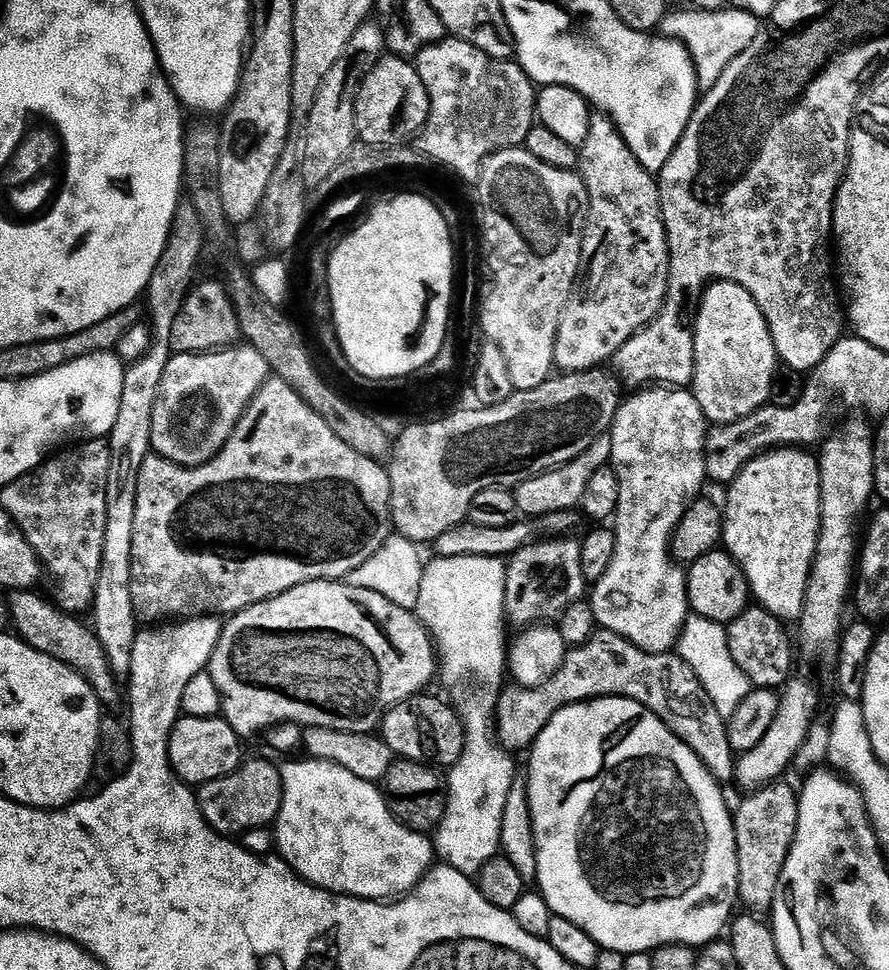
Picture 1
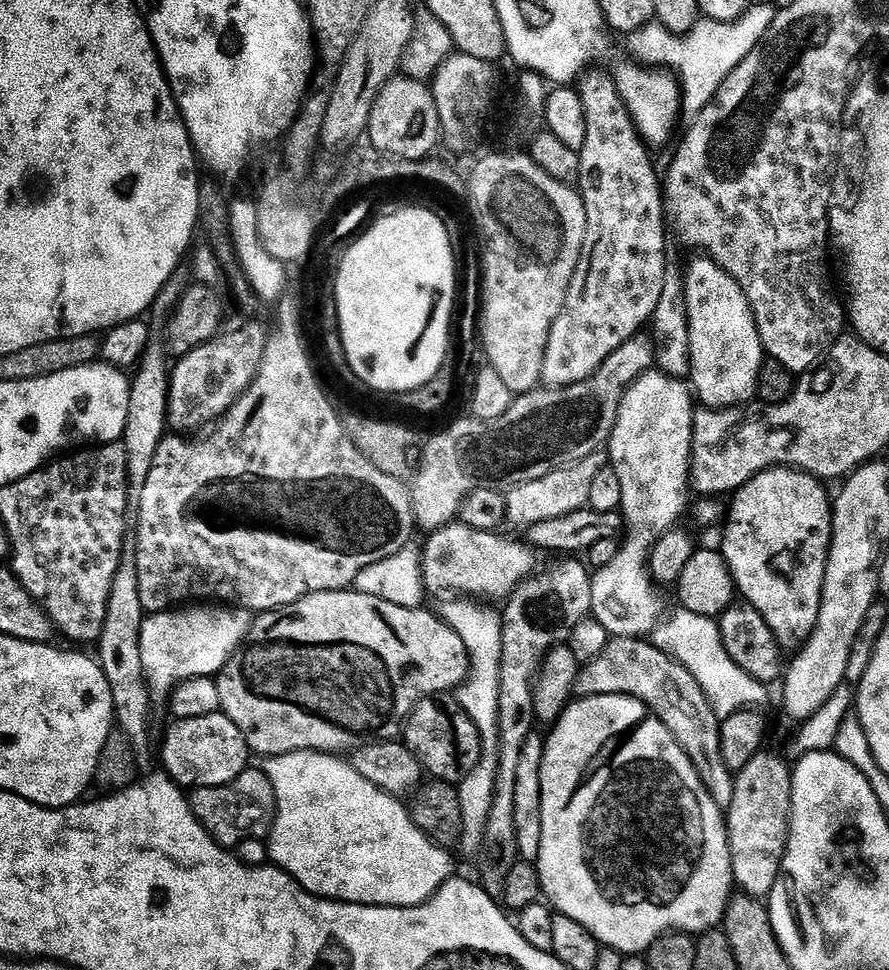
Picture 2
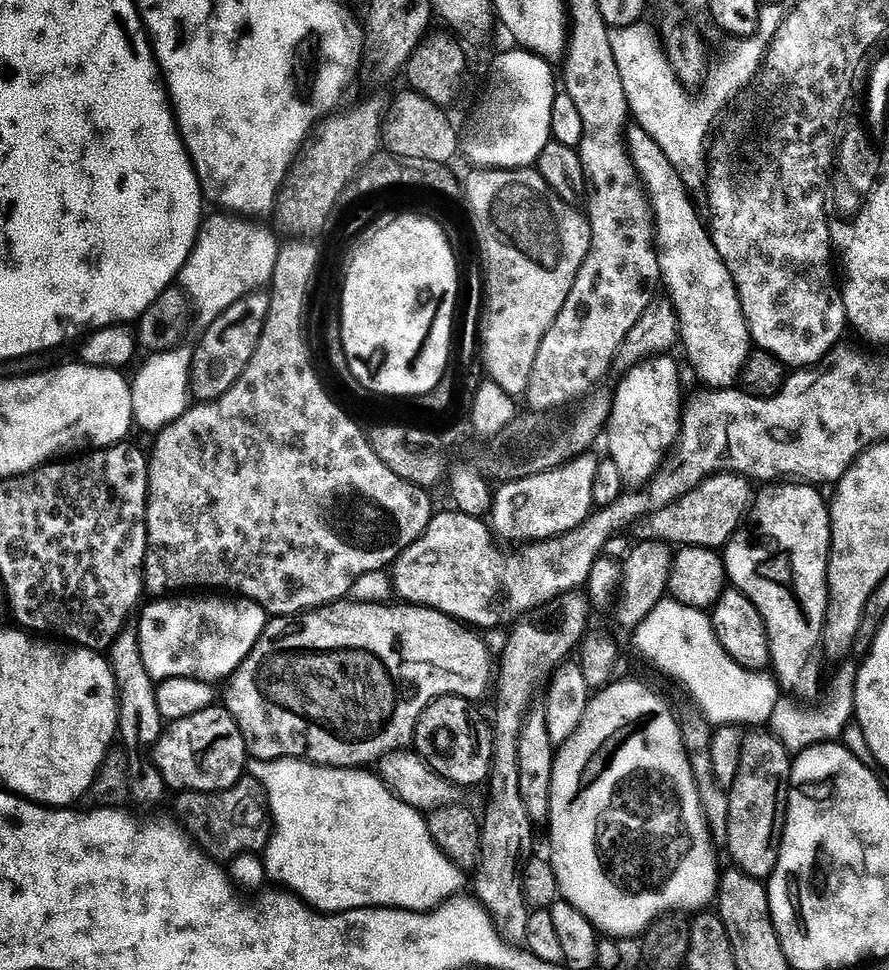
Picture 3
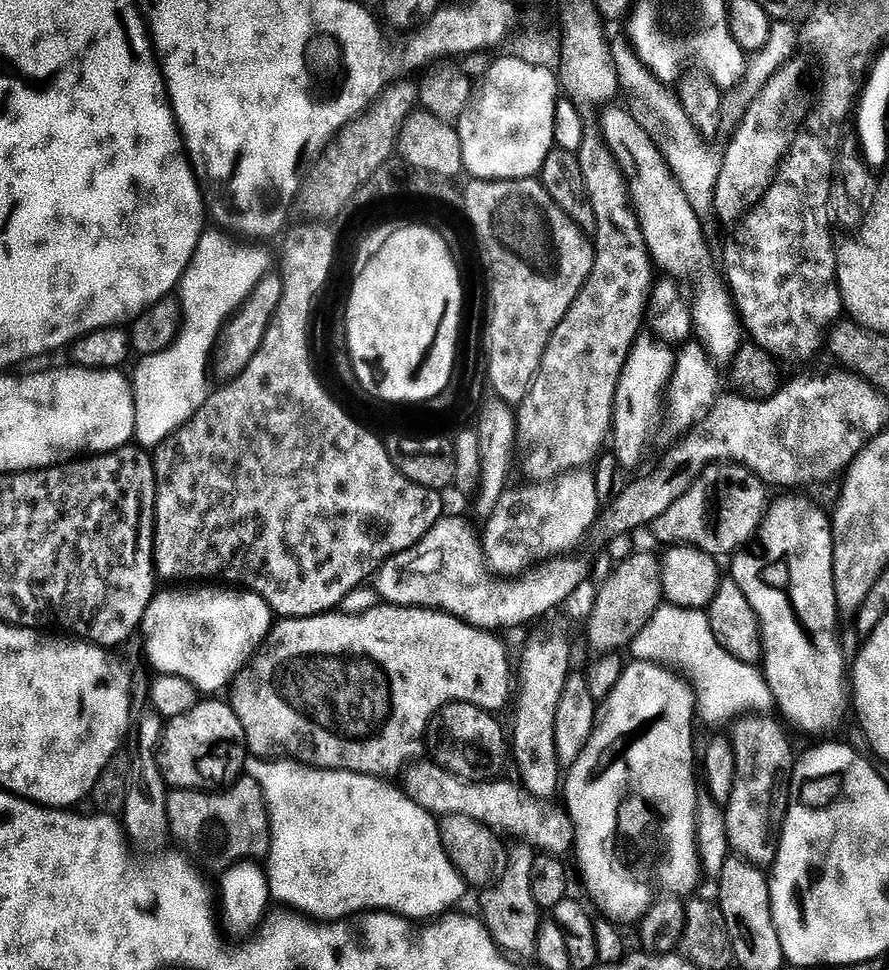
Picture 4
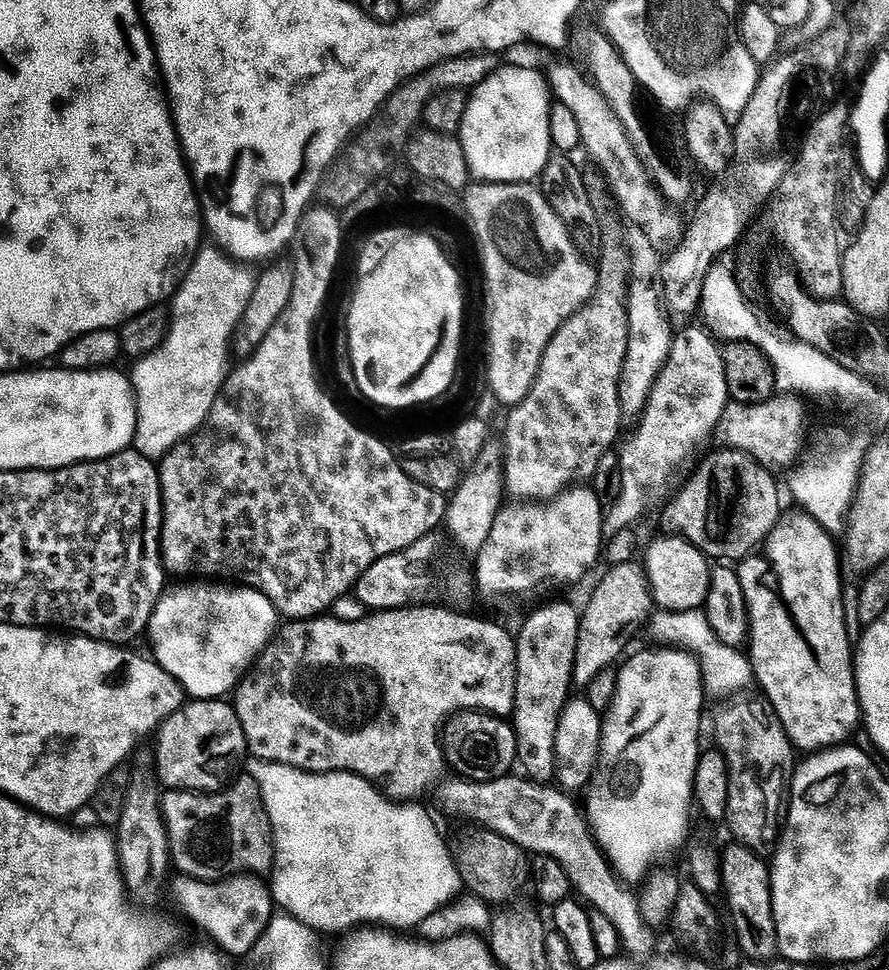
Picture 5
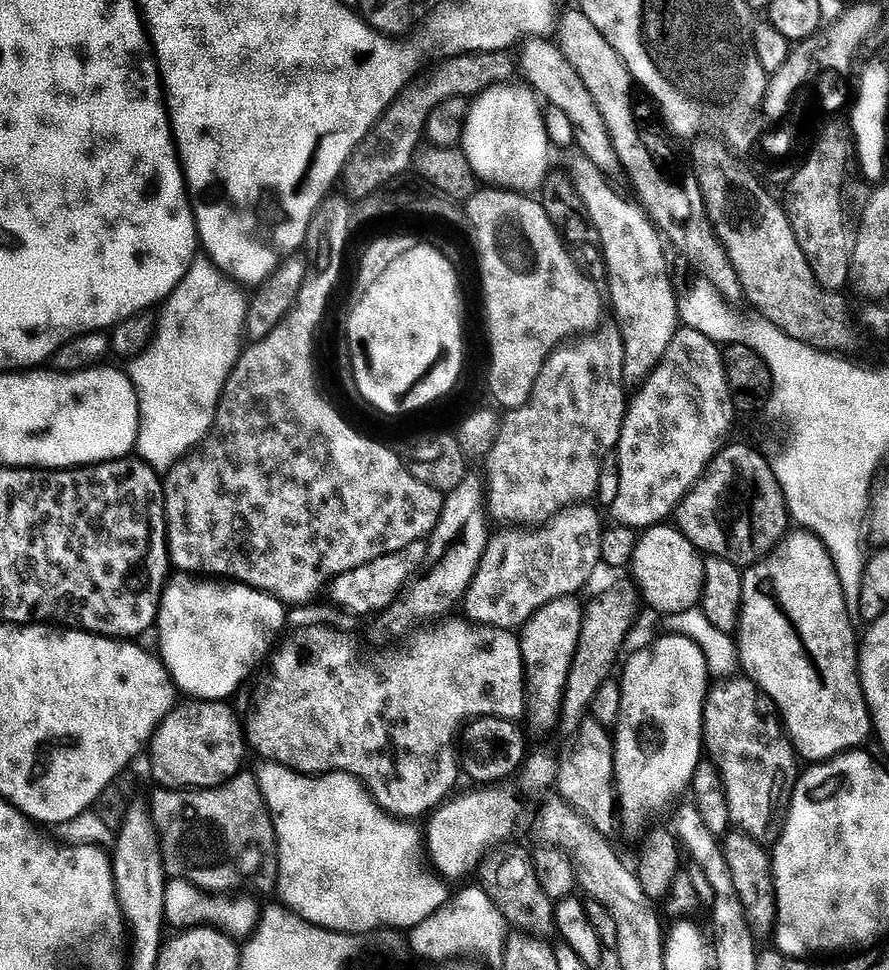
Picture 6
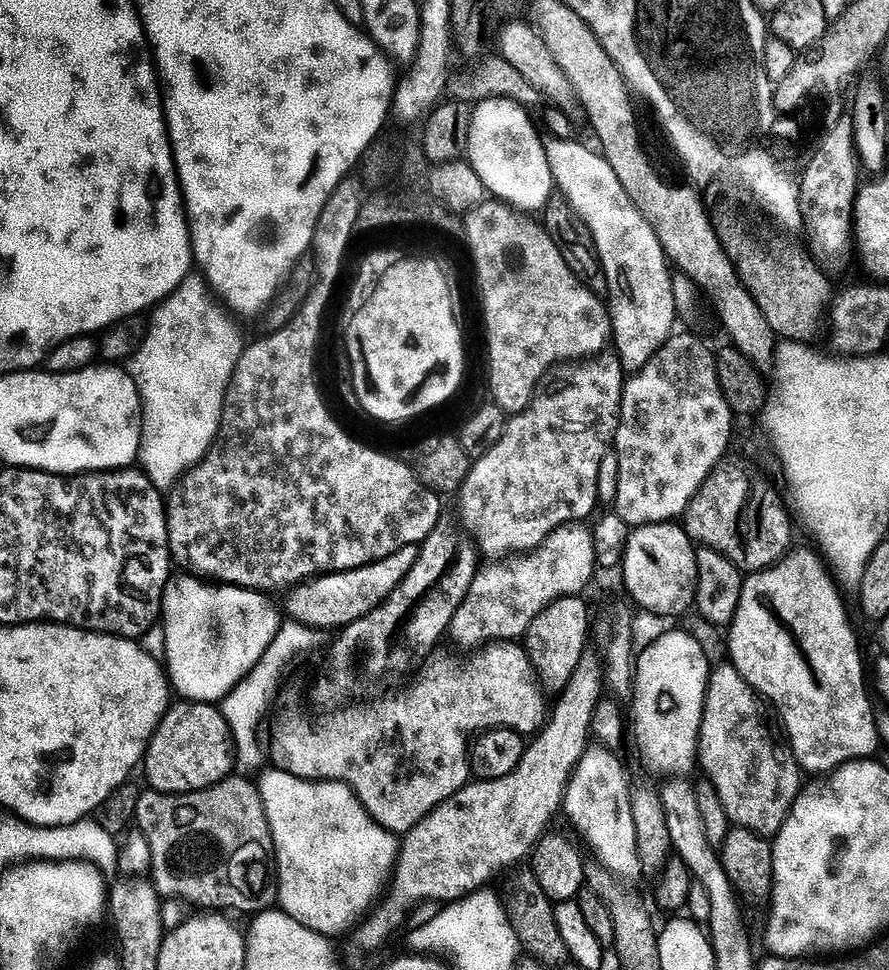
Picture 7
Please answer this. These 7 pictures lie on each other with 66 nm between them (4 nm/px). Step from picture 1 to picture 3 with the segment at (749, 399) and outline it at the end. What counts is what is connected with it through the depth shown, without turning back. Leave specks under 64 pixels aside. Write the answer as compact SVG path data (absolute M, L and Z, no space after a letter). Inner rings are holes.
M633 123L627 129L628 152L639 172L641 181L652 201L652 215L660 212L660 227L656 233L656 253L660 263L660 279L663 287L668 287L667 295L676 310L676 319L680 322L679 339L682 348L688 351L688 360L701 380L701 385L712 390L728 390L741 379L748 358L754 351L752 336L748 333L748 320L744 317L742 302L726 262L718 254L712 242L709 229L698 212L688 224L688 212L680 216L676 204L680 196L690 192L680 192L680 184L685 181L681 170L671 164L658 143L642 128ZM664 228L676 228L676 232L664 232Z

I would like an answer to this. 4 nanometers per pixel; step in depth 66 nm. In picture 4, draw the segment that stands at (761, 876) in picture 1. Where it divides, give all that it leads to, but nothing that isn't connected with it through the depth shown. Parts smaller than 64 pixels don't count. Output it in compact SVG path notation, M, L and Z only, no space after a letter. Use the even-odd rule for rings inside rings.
M768 714L740 718L731 725L730 739L736 754L734 790L724 808L730 849L761 870L771 869L780 854L780 835L788 813L788 789L792 786L794 755L779 724Z

